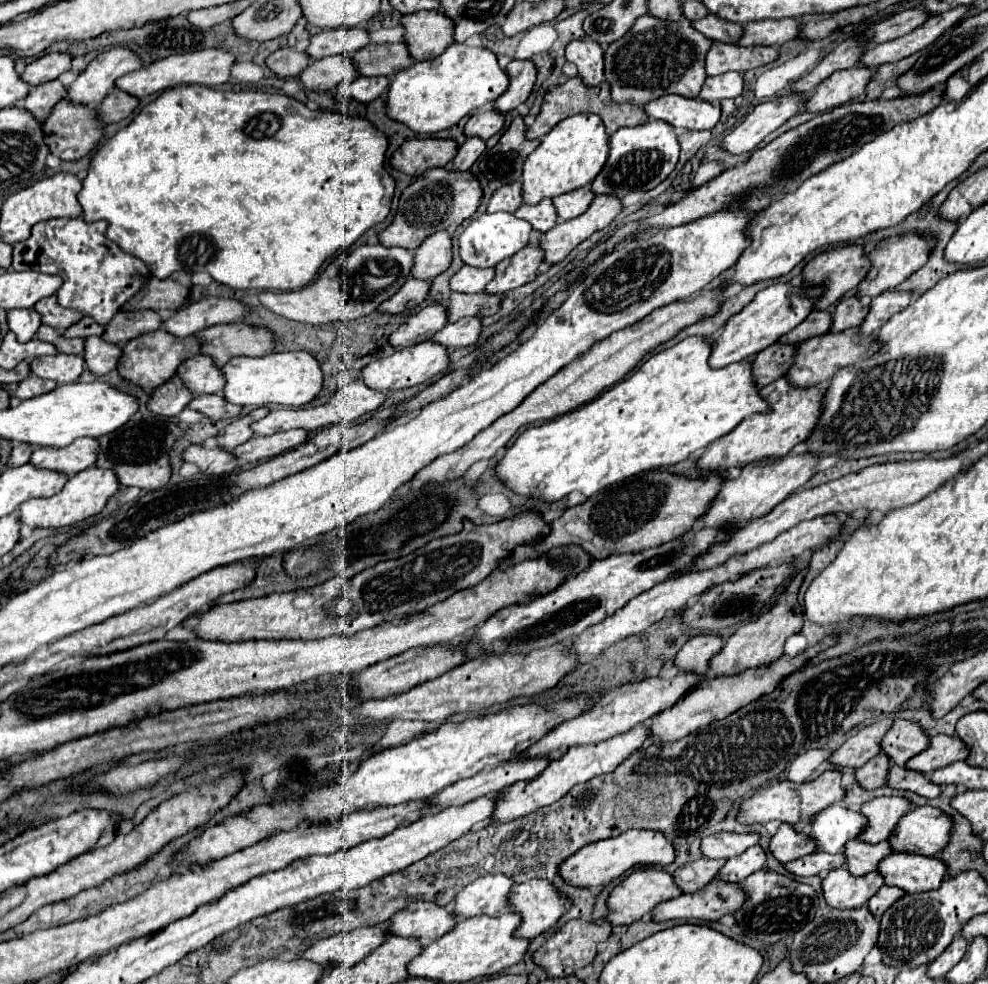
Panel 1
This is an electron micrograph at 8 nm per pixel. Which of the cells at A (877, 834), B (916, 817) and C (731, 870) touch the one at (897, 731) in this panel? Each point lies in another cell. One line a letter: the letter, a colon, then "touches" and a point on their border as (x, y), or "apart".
A: apart
B: apart
C: apart

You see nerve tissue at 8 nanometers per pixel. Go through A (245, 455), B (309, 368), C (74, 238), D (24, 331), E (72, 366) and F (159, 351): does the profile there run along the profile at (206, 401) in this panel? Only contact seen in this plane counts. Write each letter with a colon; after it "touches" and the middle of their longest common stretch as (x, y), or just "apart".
A: apart
B: touches (231, 401)
C: apart
D: apart
E: apart
F: apart

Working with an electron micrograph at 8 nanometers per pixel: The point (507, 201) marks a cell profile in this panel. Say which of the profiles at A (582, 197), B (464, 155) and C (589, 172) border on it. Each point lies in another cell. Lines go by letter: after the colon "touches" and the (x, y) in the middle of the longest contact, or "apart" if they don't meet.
A: apart
B: apart
C: touches (521, 191)

